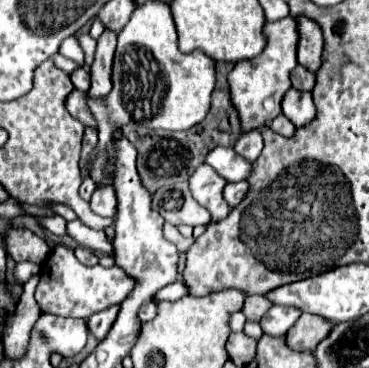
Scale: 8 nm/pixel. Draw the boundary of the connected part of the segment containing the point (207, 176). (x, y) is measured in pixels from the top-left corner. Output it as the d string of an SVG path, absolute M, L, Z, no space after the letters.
M206 163L200 165L188 179L190 183L190 193L192 197L210 211L212 219L210 223L218 223L220 219L224 219L230 211L228 203L222 197L222 189L226 185L224 179L220 179L220 175L216 175L216 171L212 171L212 167L208 167Z

